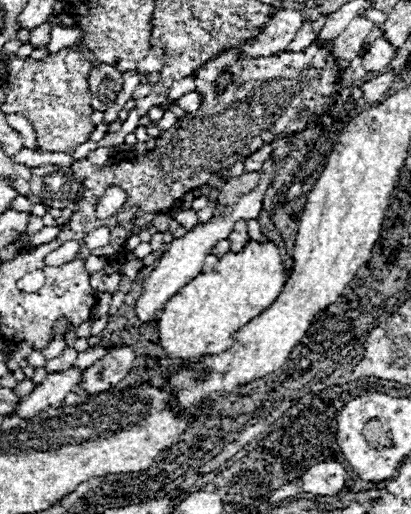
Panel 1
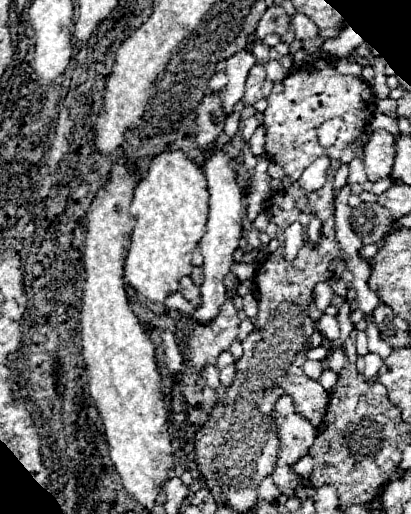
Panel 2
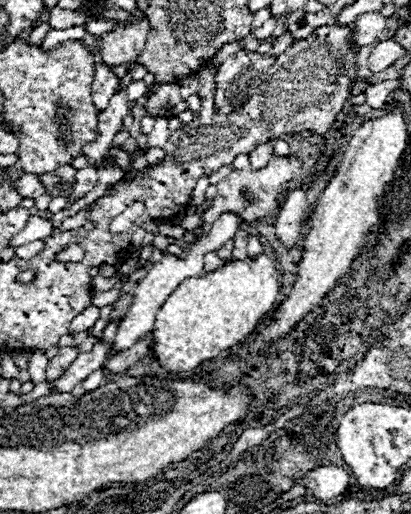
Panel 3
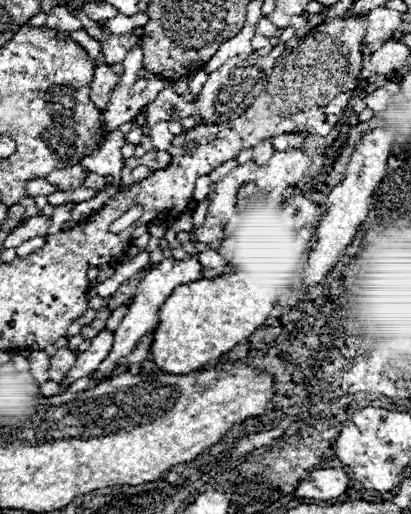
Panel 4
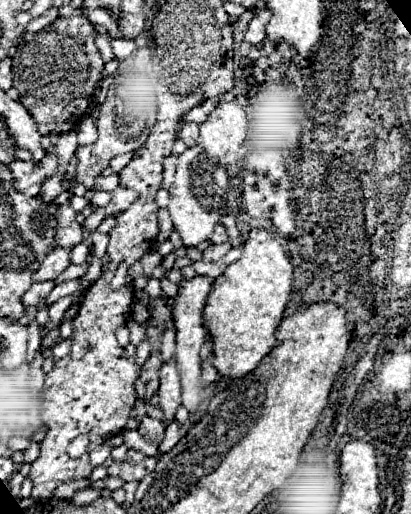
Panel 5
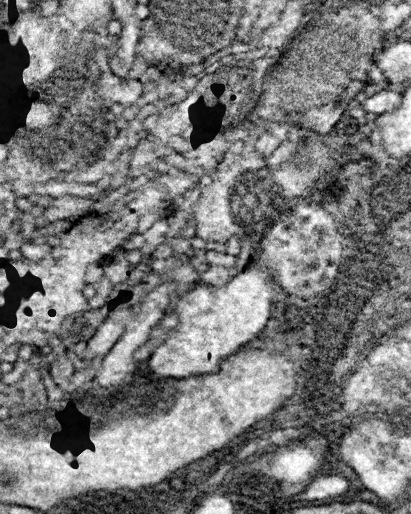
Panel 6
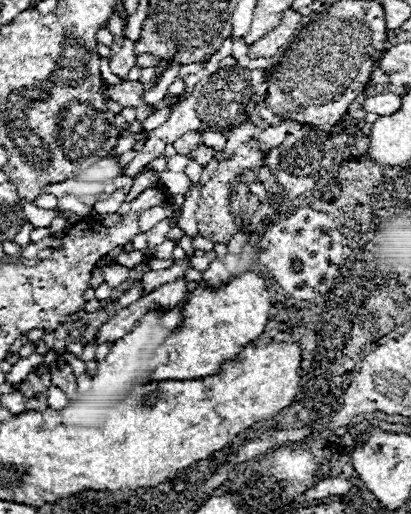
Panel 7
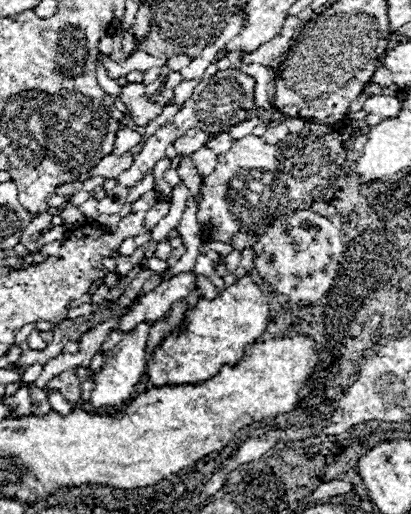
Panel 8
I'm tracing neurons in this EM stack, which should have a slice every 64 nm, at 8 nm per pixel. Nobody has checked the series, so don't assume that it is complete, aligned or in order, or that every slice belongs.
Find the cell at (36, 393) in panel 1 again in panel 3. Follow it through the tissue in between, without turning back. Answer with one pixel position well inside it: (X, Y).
(83, 366)

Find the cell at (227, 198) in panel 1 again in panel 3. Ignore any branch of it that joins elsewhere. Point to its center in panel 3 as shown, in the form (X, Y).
(252, 194)

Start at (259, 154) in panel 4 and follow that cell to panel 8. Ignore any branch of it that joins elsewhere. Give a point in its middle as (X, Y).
(278, 132)

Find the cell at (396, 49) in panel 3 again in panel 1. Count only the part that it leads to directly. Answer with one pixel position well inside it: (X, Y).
(381, 53)

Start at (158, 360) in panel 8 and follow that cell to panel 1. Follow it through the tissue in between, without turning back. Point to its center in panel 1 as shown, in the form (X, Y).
(199, 321)

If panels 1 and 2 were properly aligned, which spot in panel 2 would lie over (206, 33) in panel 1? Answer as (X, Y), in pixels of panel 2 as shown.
(344, 433)

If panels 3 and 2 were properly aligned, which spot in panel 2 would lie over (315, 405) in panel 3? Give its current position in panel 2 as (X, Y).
(28, 209)

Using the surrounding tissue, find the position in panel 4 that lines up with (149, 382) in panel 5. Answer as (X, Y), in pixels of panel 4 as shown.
(87, 326)

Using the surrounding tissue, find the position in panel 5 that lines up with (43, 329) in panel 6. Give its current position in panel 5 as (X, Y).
(115, 410)

